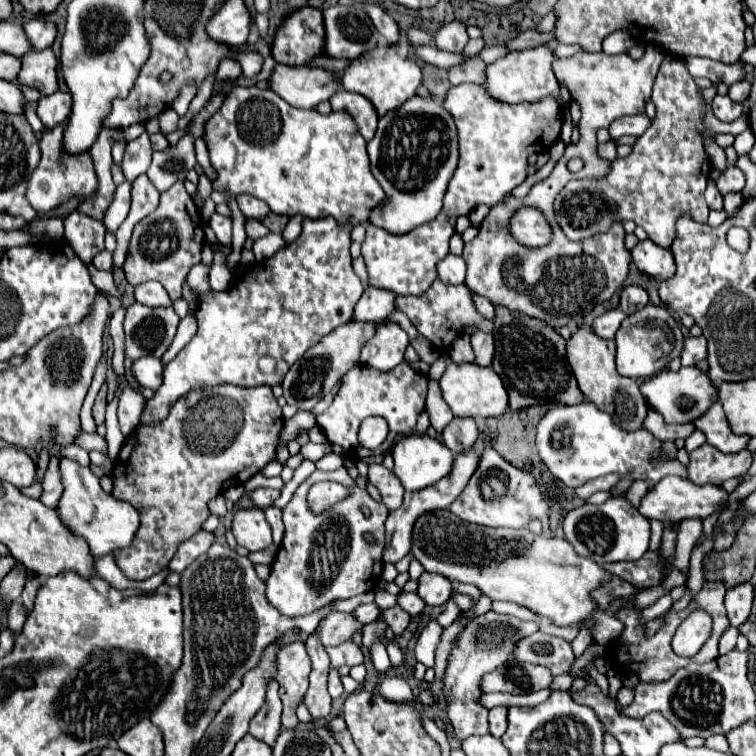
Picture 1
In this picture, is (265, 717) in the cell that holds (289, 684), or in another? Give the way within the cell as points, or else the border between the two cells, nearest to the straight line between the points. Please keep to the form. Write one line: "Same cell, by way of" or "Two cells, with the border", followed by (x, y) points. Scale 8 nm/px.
Two cells, with the border (273, 679), (276, 680), (276, 682), (278, 682), (279, 684), (278, 692), (280, 700), (283, 704), (283, 710), (281, 713), (281, 729)

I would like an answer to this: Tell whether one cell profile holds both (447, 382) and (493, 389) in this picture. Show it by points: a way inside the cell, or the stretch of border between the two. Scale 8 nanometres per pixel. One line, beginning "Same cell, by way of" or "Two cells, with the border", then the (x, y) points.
Same cell, by way of (469, 387)

